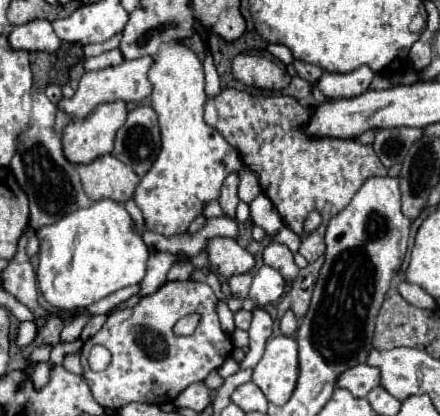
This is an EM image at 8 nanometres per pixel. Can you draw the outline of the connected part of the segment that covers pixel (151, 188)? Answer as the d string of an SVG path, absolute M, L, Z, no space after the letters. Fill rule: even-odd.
M162 45L148 77L154 85L152 107L158 113L162 145L154 165L140 179L134 201L144 215L146 227L158 235L170 237L186 233L192 219L202 213L206 201L218 199L224 177L240 171L244 165L238 151L202 119L206 103L204 69L200 59L186 45Z

